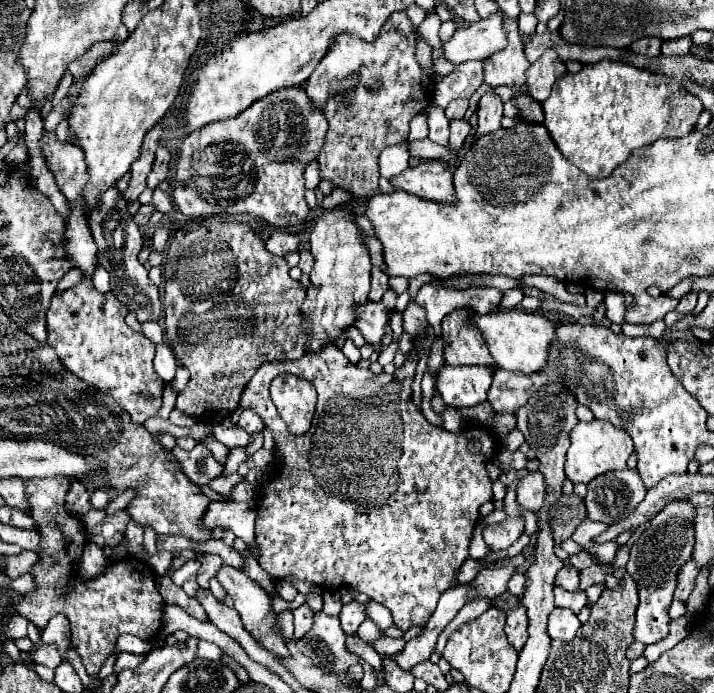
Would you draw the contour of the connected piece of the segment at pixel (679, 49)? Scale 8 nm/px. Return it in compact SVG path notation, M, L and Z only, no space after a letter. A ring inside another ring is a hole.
M691 36L687 38L677 38L677 40L665 40L663 42L663 56L679 56L679 54L689 54L689 48L691 48Z

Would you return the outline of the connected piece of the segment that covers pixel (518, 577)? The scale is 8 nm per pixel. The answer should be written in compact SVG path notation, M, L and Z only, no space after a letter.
M513 574L509 582L507 583L507 590L517 597L523 596L525 590L525 575L524 574Z

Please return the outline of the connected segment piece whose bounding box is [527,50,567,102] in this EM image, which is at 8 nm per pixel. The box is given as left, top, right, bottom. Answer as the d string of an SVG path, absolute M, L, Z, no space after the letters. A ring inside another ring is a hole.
M547 50L547 54L543 54L543 58L539 58L539 62L535 62L535 64L531 64L531 68L527 70L527 88L531 90L531 96L537 102L547 100L551 94L551 86L563 74L567 74L565 64L559 62L559 58L553 50Z

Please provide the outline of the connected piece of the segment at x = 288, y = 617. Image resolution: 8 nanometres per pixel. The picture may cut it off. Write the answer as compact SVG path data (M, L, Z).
M290 610L279 613L279 624L275 626L275 630L281 630L287 641L297 641L294 636L293 614Z

